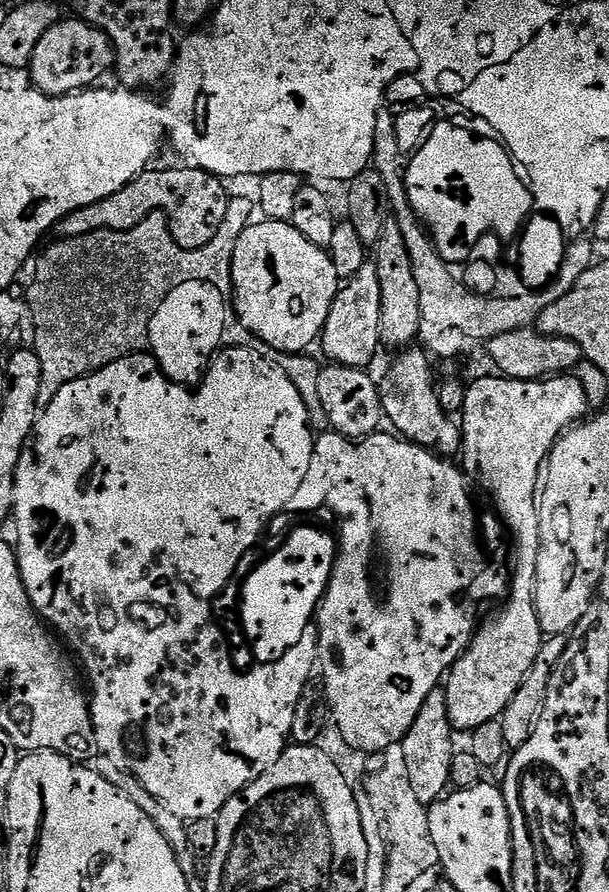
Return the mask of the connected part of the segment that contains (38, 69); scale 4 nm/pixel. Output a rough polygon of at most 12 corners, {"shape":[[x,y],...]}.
{"shape":[[83,19],[53,25],[30,75],[58,96],[114,64],[108,35]]}

